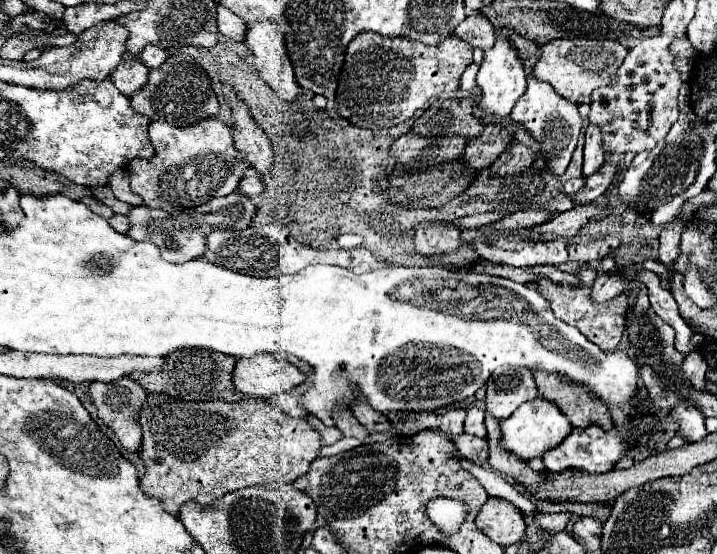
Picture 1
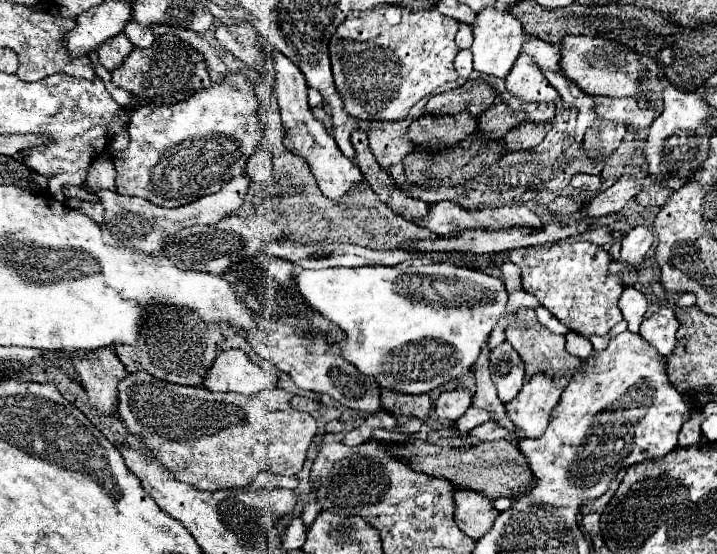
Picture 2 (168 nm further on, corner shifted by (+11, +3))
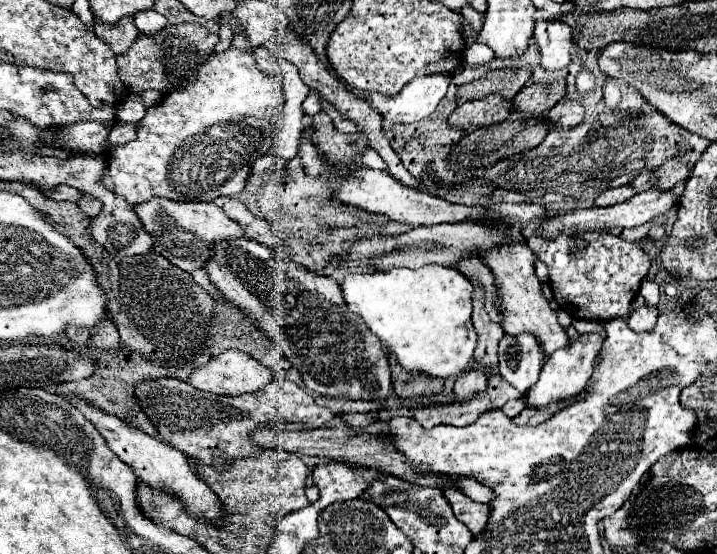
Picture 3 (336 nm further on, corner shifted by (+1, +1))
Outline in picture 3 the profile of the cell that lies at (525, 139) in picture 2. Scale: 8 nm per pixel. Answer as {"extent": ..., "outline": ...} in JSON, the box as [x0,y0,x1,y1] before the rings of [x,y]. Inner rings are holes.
{"extent":[548,97,584,127],"outline":[[[564,97],[556,107],[550,109],[548,119],[556,127],[574,127],[574,125],[582,123],[584,107],[580,103],[576,103],[576,101]]]}

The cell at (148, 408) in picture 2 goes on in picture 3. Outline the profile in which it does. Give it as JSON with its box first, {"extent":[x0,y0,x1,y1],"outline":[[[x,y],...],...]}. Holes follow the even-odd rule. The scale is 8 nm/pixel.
{"extent":[138,379,334,467],"outline":[[[156,379],[138,385],[138,401],[156,425],[162,441],[180,449],[186,457],[194,457],[204,465],[216,467],[222,467],[236,457],[254,457],[260,453],[262,447],[250,439],[250,433],[256,427],[266,425],[266,421],[282,419],[288,423],[302,423],[306,427],[320,427],[334,417],[330,409],[318,407],[310,393],[286,379],[272,379],[266,387],[238,397],[202,393],[190,383],[178,379]]]}

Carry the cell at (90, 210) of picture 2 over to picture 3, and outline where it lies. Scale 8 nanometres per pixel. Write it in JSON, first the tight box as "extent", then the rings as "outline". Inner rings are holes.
{"extent":[78,193,102,217],"outline":[[[82,193],[82,197],[80,197],[80,201],[78,201],[78,207],[80,207],[88,217],[96,217],[96,215],[102,211],[102,203],[100,203],[98,199],[90,197],[90,195],[84,195],[84,193]]]}

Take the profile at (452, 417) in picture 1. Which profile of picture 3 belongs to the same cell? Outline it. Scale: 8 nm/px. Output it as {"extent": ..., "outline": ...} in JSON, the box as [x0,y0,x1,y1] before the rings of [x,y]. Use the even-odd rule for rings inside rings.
{"extent":[454,369,486,401],"outline":[[[470,369],[470,371],[464,371],[458,375],[456,383],[454,383],[454,393],[456,393],[456,399],[462,401],[466,397],[472,397],[476,393],[482,393],[486,391],[486,373],[482,369]]]}

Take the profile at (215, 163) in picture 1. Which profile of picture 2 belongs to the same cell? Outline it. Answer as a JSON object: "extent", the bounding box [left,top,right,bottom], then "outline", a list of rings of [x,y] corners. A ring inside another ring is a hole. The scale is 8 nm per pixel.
{"extent":[112,73,262,207],"outline":[[[228,73],[226,79],[224,79],[224,83],[212,83],[210,89],[202,89],[202,91],[194,93],[192,97],[188,97],[186,101],[180,101],[180,103],[176,103],[176,105],[172,105],[172,107],[156,107],[156,109],[152,109],[152,107],[140,105],[140,107],[136,107],[136,109],[132,111],[132,115],[130,115],[128,137],[130,137],[130,145],[128,145],[124,151],[120,151],[120,153],[116,153],[116,155],[112,157],[114,167],[116,167],[116,187],[118,187],[118,193],[120,193],[120,195],[144,197],[144,199],[148,199],[150,203],[160,205],[160,207],[180,207],[180,205],[192,203],[192,201],[196,201],[196,199],[200,199],[200,197],[204,197],[204,195],[208,195],[208,193],[216,193],[216,191],[222,187],[222,183],[226,183],[228,179],[240,175],[240,173],[244,173],[244,165],[248,163],[250,155],[256,151],[256,147],[258,147],[258,143],[260,143],[260,139],[262,139],[262,125],[260,125],[260,121],[258,121],[258,101],[256,101],[256,95],[254,95],[254,87],[252,87],[252,83],[248,81],[248,77],[244,77],[244,75],[240,75],[240,73]]]}

